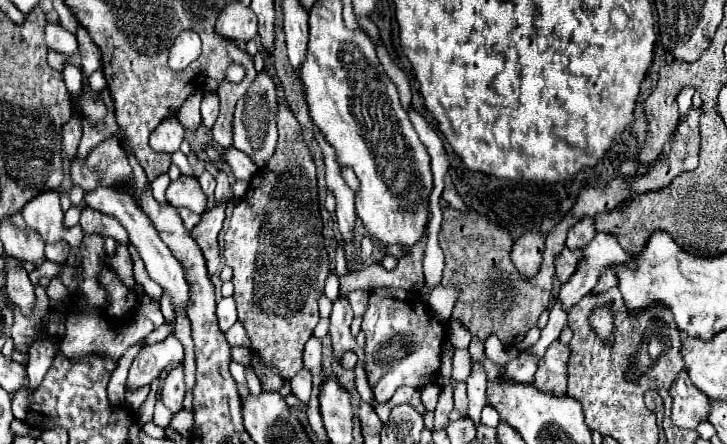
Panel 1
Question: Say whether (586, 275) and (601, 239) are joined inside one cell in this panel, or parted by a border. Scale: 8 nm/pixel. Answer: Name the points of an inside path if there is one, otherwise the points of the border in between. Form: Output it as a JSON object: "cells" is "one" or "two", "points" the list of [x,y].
{"cells":"one","points":[[594,263]]}

